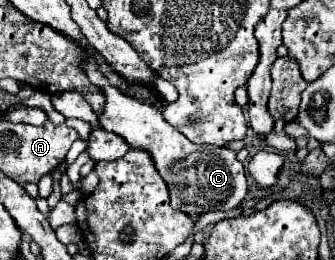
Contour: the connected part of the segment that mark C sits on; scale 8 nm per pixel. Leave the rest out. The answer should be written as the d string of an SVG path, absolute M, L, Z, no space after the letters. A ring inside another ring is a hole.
M86 57L80 63L80 69L106 97L104 111L98 115L102 129L120 135L132 149L142 149L152 155L152 161L156 163L156 169L170 191L172 209L180 209L190 217L198 217L206 211L230 211L242 207L242 201L248 191L248 179L246 169L236 159L234 151L226 147L196 145L188 141L178 129L168 125L168 121L156 107L140 103L130 95L126 97L126 93L112 87L108 79L98 71L96 57Z

